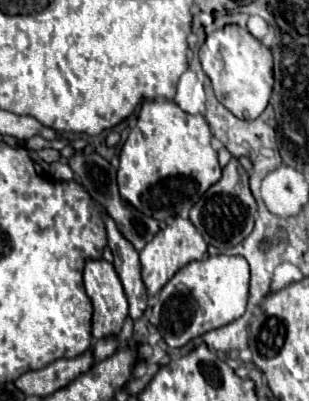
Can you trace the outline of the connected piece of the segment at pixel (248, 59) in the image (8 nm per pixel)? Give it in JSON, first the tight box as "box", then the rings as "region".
{"box":[200,24,274,120],"region":[[[230,24],[208,34],[206,42],[200,48],[200,62],[212,82],[214,96],[230,112],[234,112],[234,116],[242,120],[256,120],[264,112],[274,86],[272,54],[246,28]]]}

